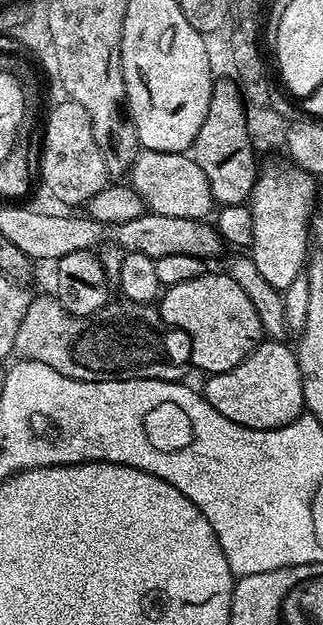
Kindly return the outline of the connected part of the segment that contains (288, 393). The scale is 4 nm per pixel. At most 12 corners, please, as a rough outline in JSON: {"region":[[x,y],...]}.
{"region":[[265,339],[204,399],[230,422],[281,428],[305,411],[298,358]]}

